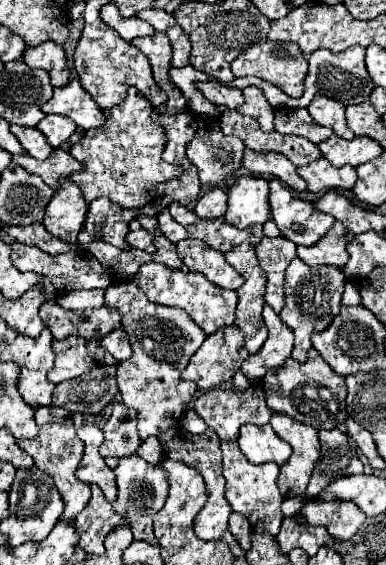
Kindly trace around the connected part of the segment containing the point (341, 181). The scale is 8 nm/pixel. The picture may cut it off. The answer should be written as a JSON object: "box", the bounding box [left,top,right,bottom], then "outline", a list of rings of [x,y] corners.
{"box":[297,158,357,192],"outline":[[[319,158],[307,166],[299,166],[297,174],[307,182],[309,192],[323,192],[335,188],[353,188],[357,172],[353,166],[331,166],[325,158]]]}

